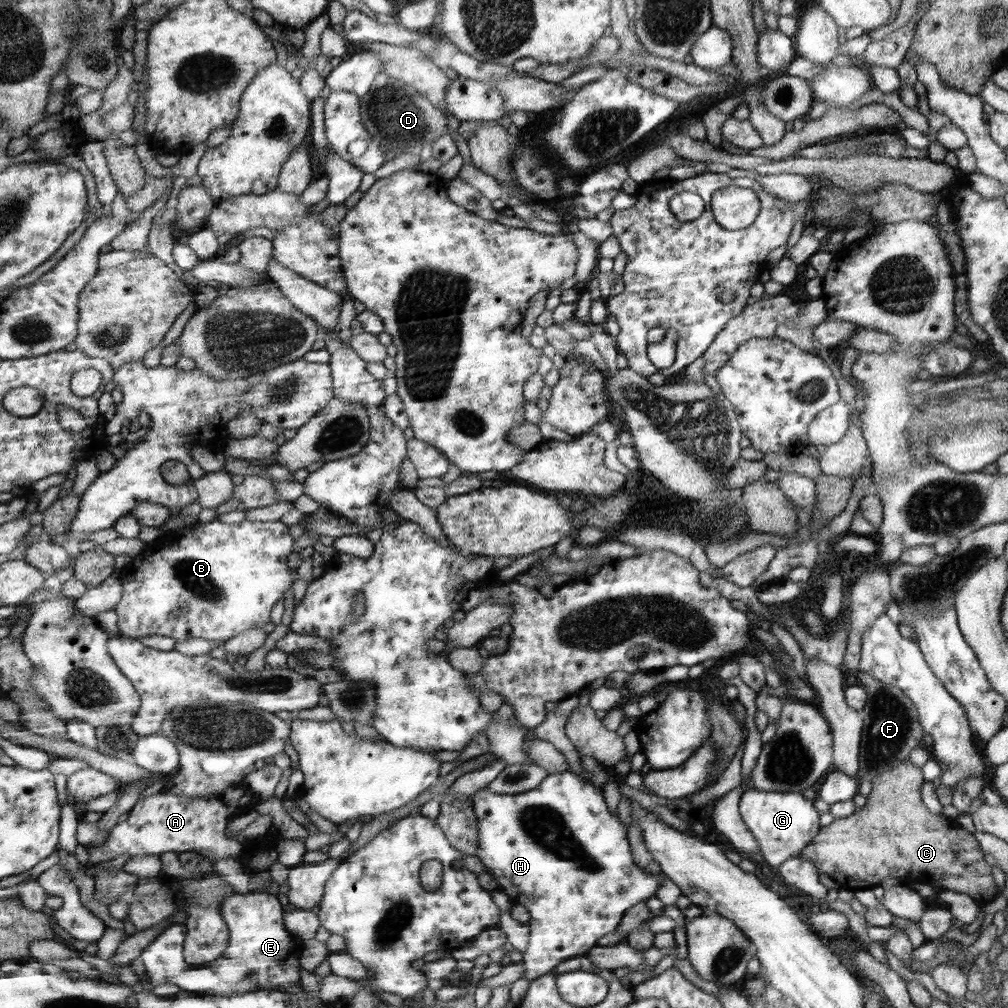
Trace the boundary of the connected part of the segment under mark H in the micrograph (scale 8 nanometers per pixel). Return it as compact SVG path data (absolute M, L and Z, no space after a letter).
M564 771L563 773L549 774L538 788L524 792L524 794L494 794L484 788L470 797L470 804L472 804L472 809L474 809L479 822L479 849L476 856L486 865L487 872L496 878L496 882L500 884L499 890L507 894L515 903L523 904L530 913L530 919L526 922L529 928L528 946L523 952L522 960L526 970L522 978L527 978L530 982L550 971L557 970L559 964L569 958L585 956L590 949L597 945L600 938L616 930L622 917L629 909L632 909L639 902L654 897L656 890L658 890L661 876L650 874L634 862L624 823L620 822L620 819L610 812L604 796L598 788L594 788L591 782L573 772Z

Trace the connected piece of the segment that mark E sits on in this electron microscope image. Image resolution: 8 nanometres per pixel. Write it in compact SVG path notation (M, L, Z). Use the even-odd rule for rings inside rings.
M235 892L222 901L221 915L229 927L229 948L220 958L212 964L196 966L186 962L183 945L188 933L184 923L172 923L166 927L156 939L142 952L141 958L145 966L145 973L153 986L159 984L175 984L182 992L198 992L208 996L236 996L246 994L252 990L279 990L282 991L286 984L298 984L300 980L300 952L302 944L288 934L289 930L284 923L284 910L282 904L276 900L276 895L271 892Z

